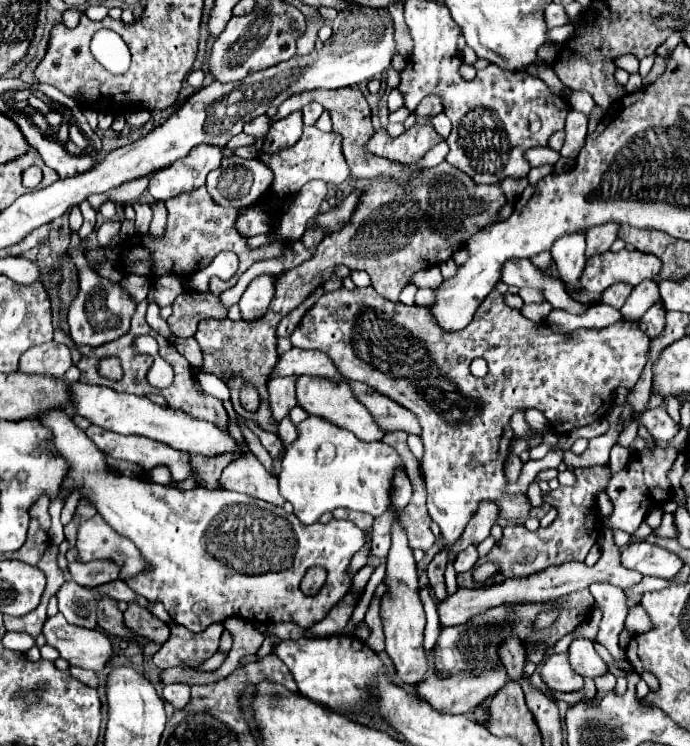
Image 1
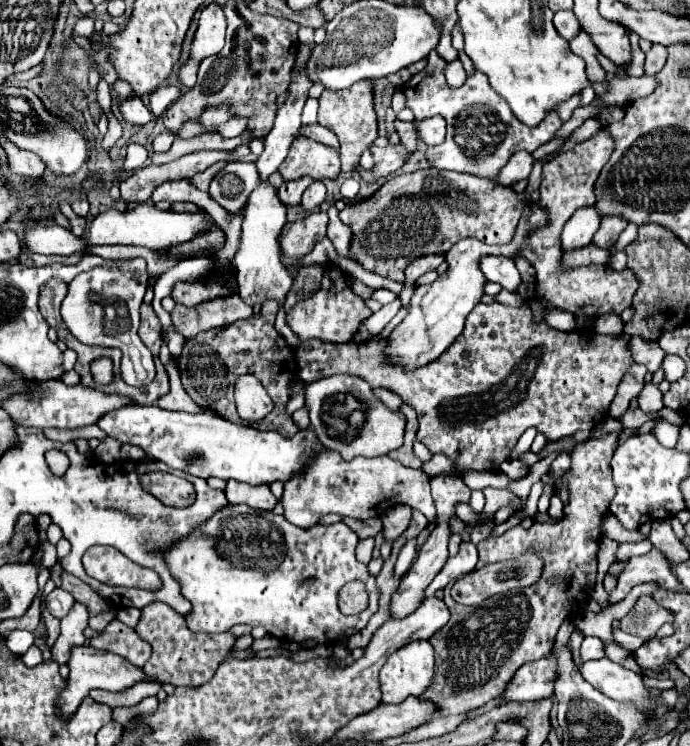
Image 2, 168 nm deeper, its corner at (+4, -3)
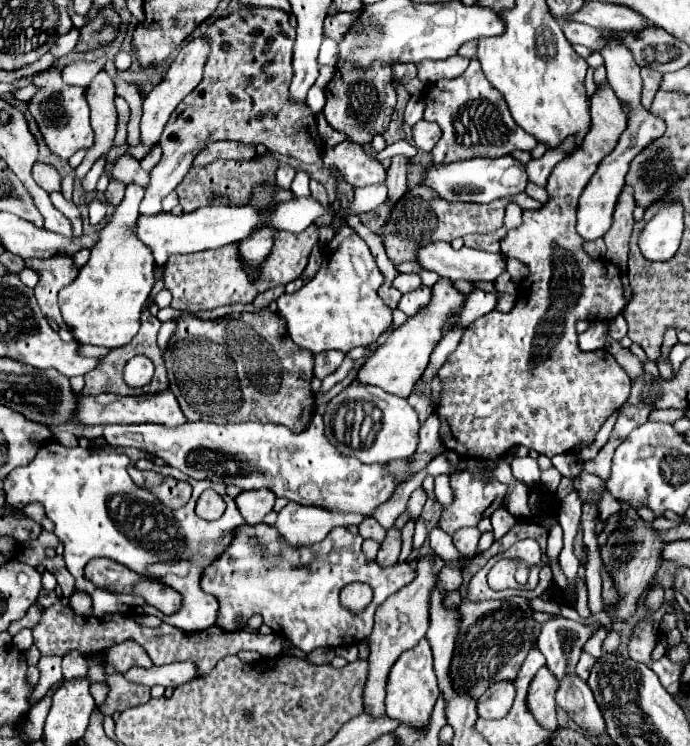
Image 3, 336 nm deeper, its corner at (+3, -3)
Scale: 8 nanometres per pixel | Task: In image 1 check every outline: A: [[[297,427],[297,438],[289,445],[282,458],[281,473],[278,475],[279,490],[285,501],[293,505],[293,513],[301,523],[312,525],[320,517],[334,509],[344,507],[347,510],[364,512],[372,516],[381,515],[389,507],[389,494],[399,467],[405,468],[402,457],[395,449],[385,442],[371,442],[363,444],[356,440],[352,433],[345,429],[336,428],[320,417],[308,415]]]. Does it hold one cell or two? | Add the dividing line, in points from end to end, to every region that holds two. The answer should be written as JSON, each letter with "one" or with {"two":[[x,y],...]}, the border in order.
{"A":"one"}

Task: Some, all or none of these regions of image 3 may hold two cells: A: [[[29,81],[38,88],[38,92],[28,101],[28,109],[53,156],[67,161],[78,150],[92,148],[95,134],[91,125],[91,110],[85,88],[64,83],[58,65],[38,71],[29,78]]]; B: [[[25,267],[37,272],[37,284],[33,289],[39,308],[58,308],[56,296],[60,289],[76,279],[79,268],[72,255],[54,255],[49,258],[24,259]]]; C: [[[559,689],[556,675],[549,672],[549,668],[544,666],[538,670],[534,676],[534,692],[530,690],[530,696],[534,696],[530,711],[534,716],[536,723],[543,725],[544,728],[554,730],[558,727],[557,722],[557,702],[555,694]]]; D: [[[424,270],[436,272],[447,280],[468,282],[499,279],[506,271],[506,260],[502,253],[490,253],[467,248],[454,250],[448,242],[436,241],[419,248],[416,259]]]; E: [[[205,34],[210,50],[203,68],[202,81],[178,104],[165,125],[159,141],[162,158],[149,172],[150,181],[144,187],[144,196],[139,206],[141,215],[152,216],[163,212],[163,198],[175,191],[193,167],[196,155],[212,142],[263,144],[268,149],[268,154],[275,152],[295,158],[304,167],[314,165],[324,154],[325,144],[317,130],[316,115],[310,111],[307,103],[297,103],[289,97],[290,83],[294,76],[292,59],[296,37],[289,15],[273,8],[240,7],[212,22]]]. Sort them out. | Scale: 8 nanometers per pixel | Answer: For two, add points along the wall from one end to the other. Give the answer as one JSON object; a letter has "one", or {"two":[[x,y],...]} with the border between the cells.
{"A":"one","B":"one","C":"one","D":"one","E":"one"}

